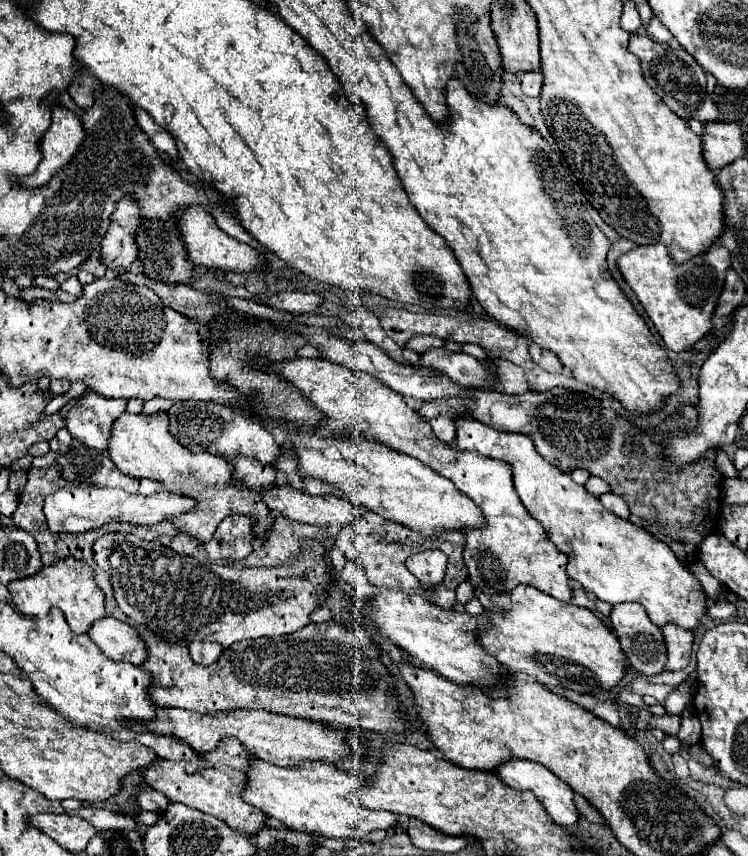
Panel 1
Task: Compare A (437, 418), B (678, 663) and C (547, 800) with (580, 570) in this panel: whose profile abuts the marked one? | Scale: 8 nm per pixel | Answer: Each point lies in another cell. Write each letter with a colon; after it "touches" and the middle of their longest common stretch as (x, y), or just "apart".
A: touches (456, 427)
B: touches (678, 626)
C: apart

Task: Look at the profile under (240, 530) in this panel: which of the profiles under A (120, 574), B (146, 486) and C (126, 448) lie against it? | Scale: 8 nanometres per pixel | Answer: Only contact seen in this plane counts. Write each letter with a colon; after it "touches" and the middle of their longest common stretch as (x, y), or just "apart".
A: touches (209, 558)
B: apart
C: touches (231, 514)

